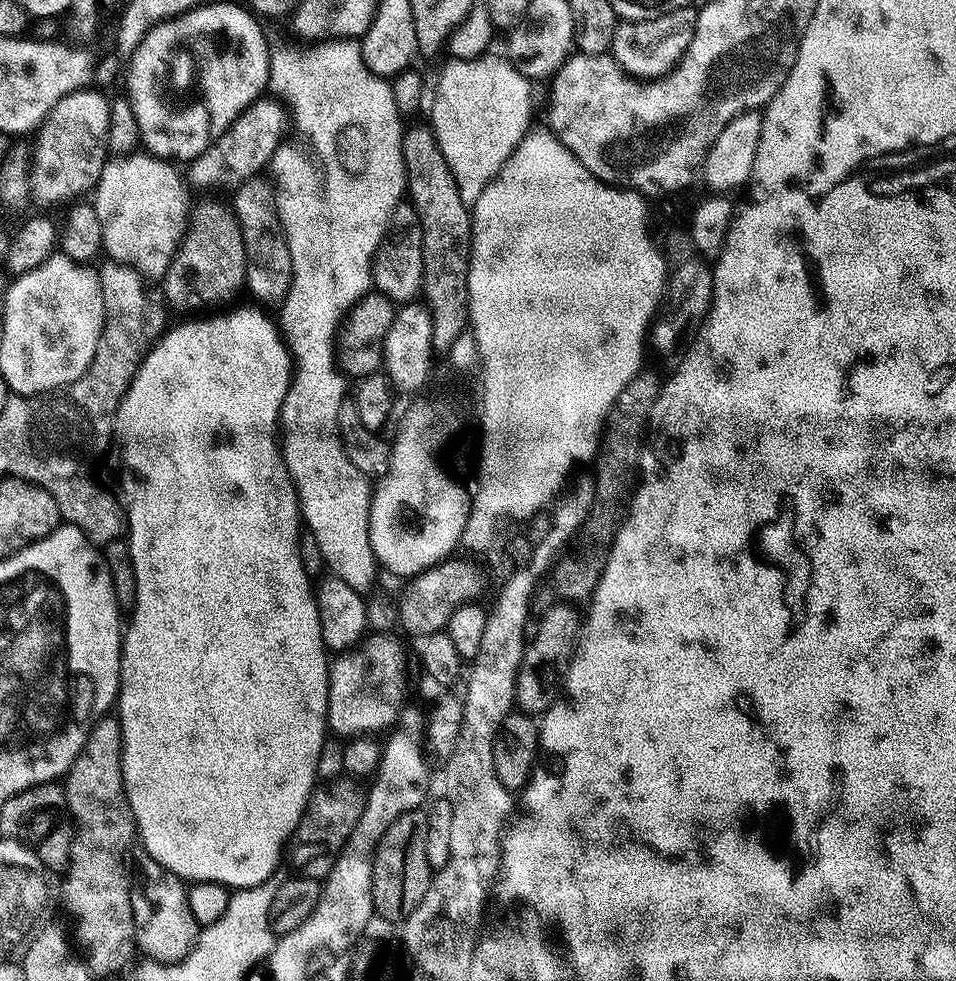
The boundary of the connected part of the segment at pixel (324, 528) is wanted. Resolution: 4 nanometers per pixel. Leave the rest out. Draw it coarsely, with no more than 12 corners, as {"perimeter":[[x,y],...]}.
{"perimeter":[[355,39],[273,51],[292,284],[282,455],[367,593],[373,485],[337,450],[334,341],[406,196],[406,124]]}

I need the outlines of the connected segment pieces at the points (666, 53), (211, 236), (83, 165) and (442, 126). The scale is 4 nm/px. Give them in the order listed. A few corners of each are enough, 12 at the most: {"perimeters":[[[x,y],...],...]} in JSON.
{"perimeters":[[[697,9],[621,21],[610,54],[637,79],[656,79],[689,48]],[[204,202],[160,286],[186,314],[245,287],[245,247],[229,207]],[[63,96],[30,148],[31,199],[91,193],[110,159],[109,99]],[[507,57],[447,59],[430,127],[476,202],[531,127]]]}

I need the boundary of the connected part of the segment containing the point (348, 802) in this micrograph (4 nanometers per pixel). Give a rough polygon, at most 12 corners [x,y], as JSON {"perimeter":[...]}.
{"perimeter":[[352,778],[313,787],[286,860],[320,874],[350,838],[365,789]]}

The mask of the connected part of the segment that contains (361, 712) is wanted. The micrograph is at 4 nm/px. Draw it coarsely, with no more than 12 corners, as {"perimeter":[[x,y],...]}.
{"perimeter":[[371,634],[329,665],[328,726],[342,738],[391,729],[408,656]]}

